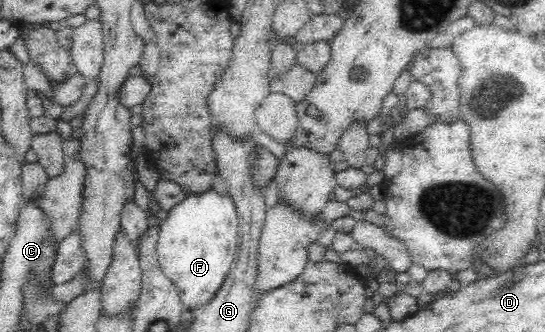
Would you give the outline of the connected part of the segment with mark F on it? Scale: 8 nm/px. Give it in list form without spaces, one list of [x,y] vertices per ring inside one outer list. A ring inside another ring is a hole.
[[[216,189],[194,191],[193,193],[185,193],[184,198],[172,206],[166,219],[158,227],[158,260],[166,277],[178,287],[184,310],[188,308],[194,310],[205,305],[224,282],[235,258],[239,226],[237,214],[236,203],[227,191],[216,191]]]

